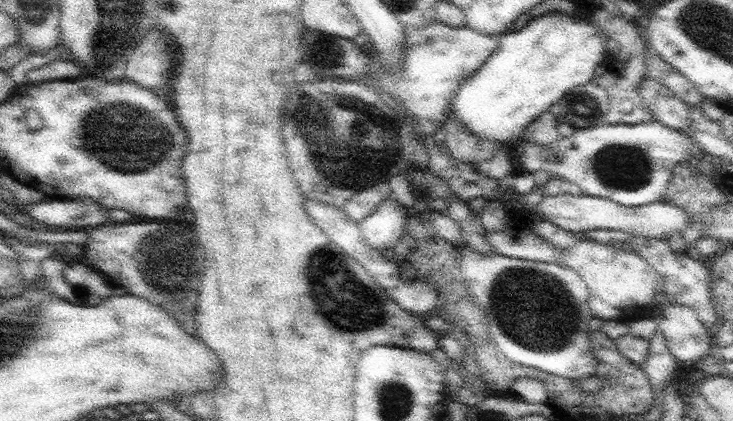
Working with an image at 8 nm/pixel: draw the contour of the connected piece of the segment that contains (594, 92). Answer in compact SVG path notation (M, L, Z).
M593 80L570 90L570 94L558 104L554 103L550 110L560 122L568 122L575 129L592 128L606 124L604 116L608 106L607 90Z

